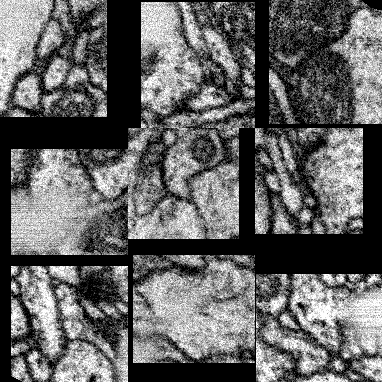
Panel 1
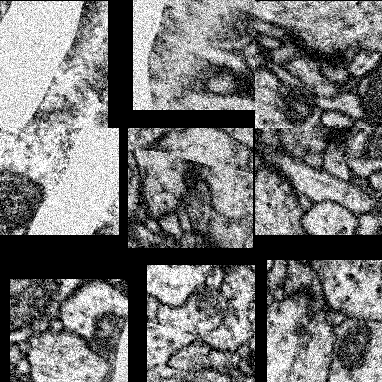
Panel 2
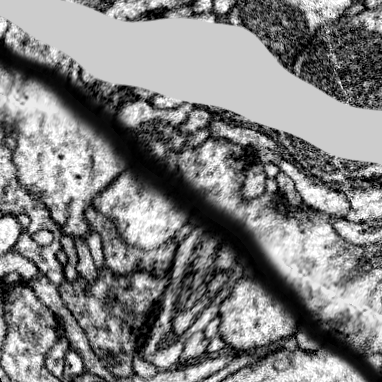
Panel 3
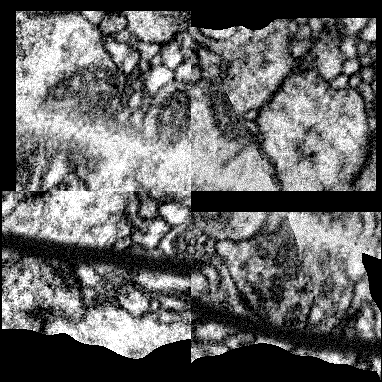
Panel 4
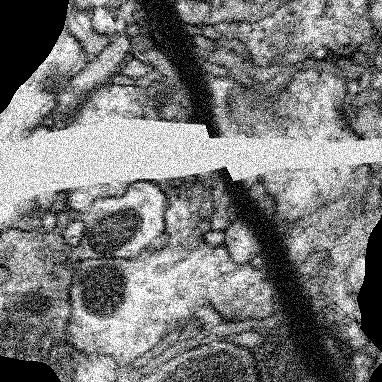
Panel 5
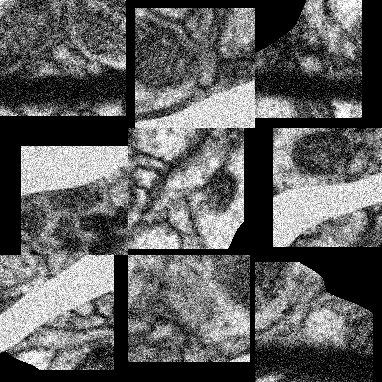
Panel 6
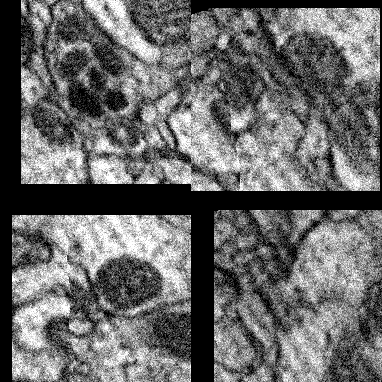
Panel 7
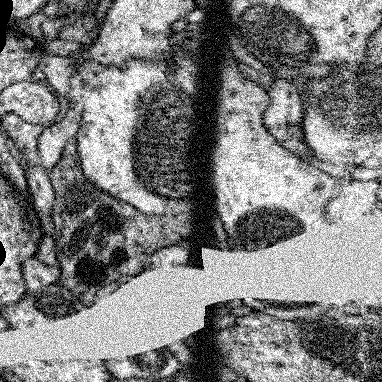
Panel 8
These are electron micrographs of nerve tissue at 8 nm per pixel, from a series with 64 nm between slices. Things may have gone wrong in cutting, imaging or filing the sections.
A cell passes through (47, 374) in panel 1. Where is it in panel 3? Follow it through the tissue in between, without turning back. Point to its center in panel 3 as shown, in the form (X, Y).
(55, 362)

